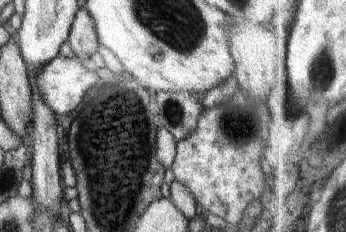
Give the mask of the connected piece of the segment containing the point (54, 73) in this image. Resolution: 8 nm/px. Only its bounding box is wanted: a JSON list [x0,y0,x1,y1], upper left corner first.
[36,55,98,116]

